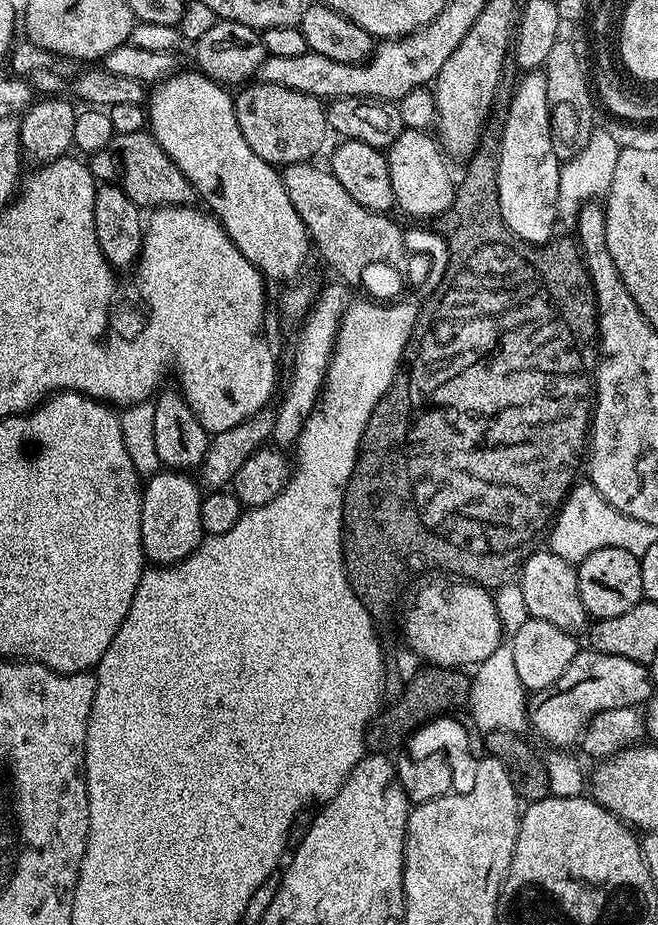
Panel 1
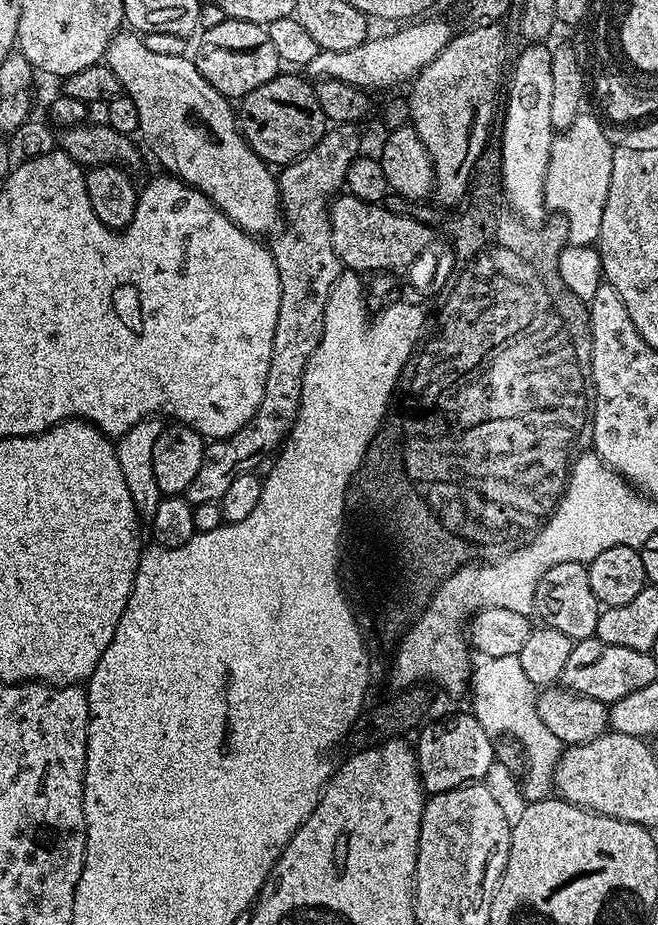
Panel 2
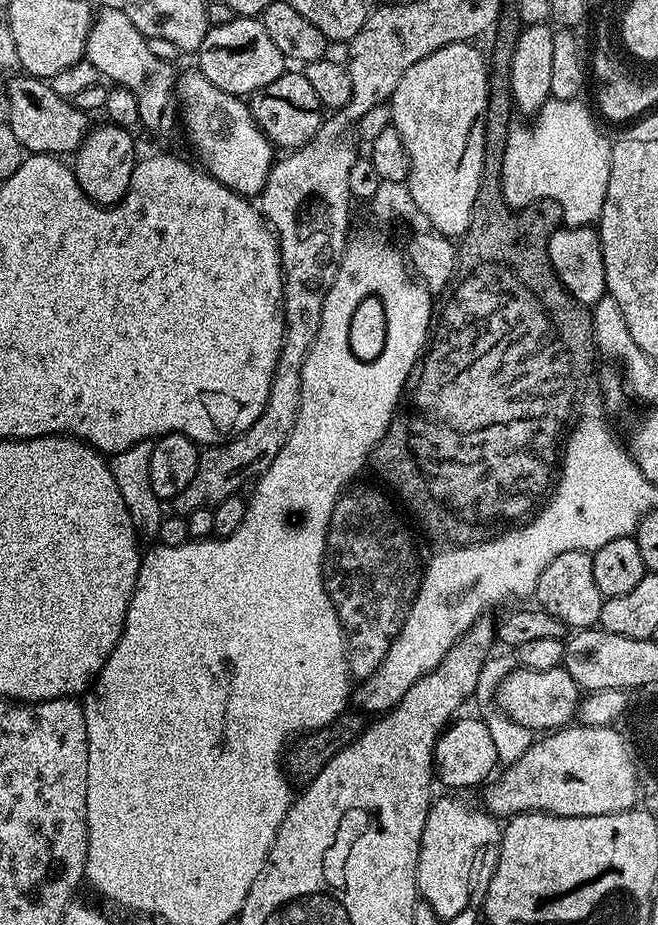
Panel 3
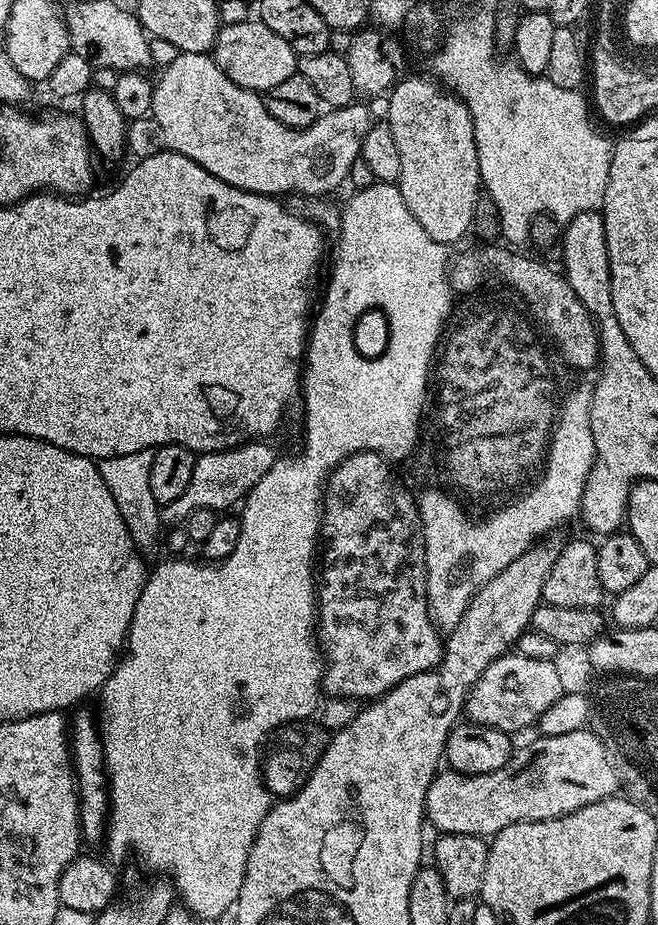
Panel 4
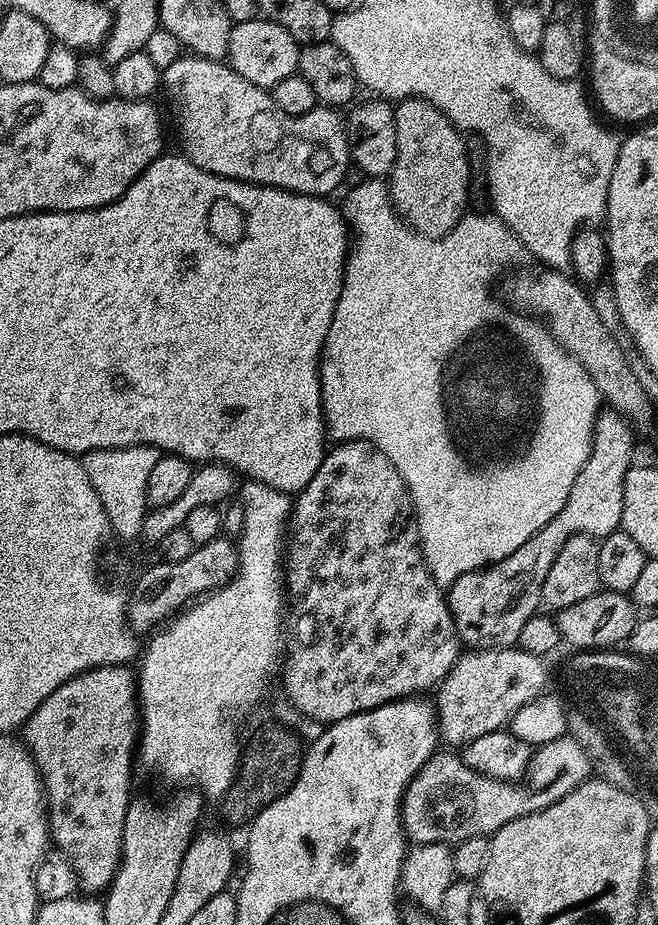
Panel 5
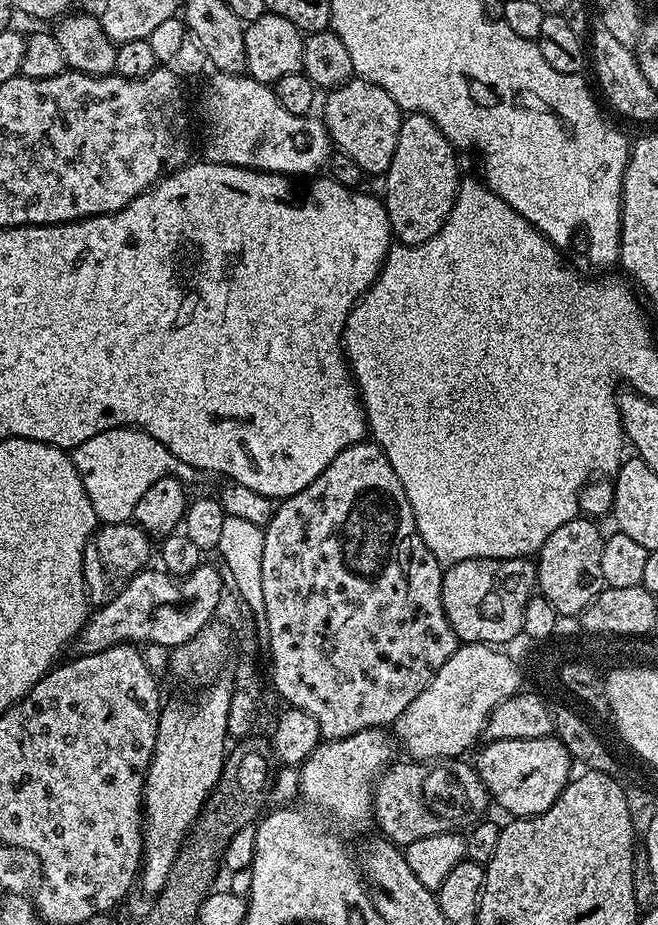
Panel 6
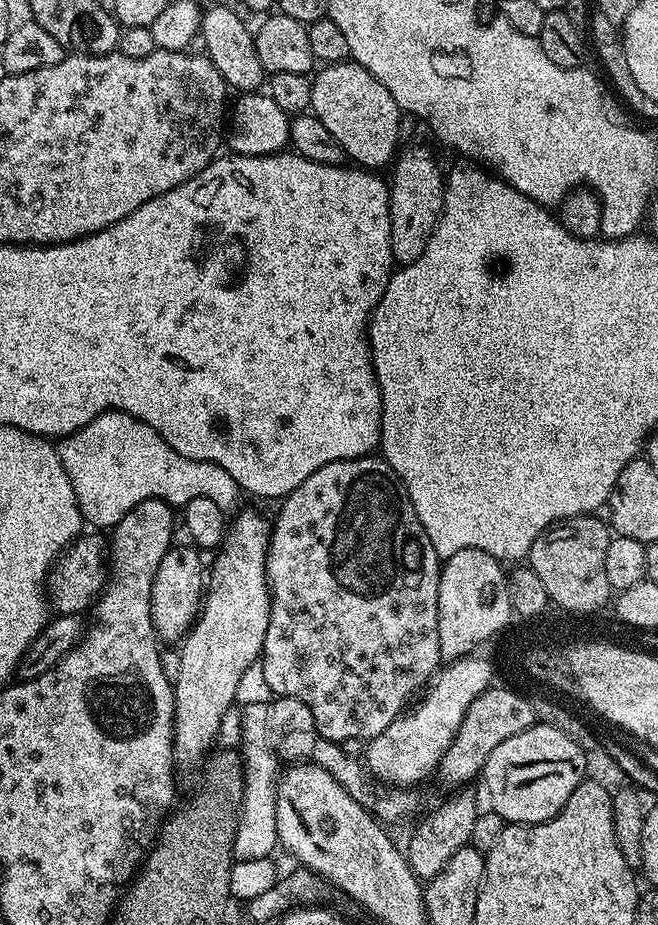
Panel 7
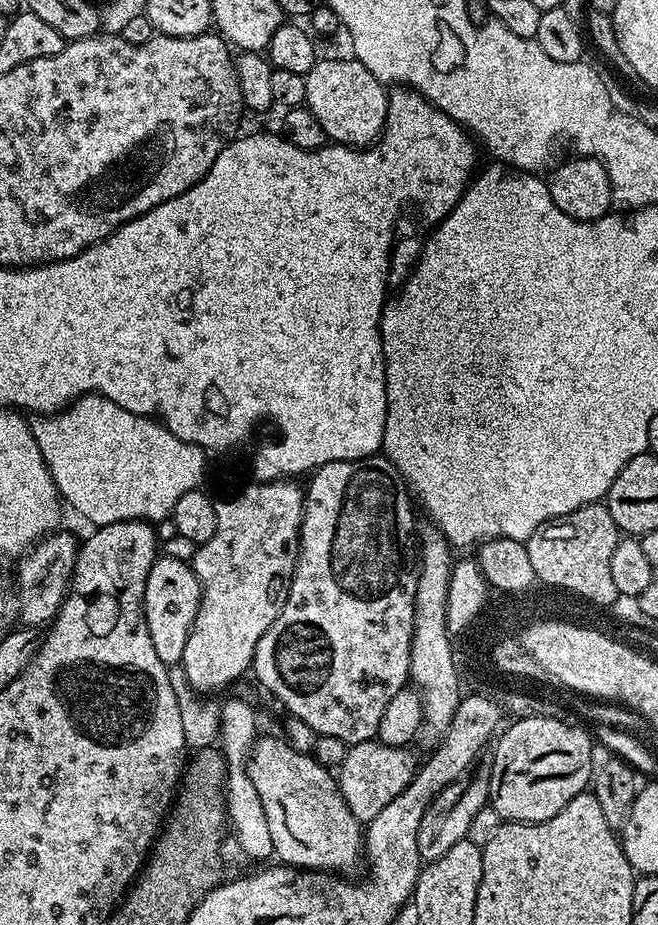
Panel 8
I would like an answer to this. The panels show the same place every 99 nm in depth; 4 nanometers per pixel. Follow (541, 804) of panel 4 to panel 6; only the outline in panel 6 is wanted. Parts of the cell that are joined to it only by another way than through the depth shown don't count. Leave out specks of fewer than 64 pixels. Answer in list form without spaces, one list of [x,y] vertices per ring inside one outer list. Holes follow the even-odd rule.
[[[460,758],[433,760],[431,762],[393,762],[385,768],[372,794],[374,821],[381,828],[383,839],[392,841],[397,846],[418,842],[422,838],[437,836],[443,832],[460,832],[471,829],[485,815],[490,805],[488,791],[471,763],[463,764]]]

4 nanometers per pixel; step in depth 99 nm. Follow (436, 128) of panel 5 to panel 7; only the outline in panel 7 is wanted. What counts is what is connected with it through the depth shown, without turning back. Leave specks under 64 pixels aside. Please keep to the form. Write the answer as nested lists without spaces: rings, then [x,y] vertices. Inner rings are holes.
[[[408,148],[395,157],[388,185],[388,209],[390,210],[390,246],[392,259],[403,266],[410,262],[418,262],[422,258],[422,250],[430,242],[430,234],[440,221],[444,210],[444,190],[446,176],[440,172],[440,164],[432,157],[428,148]]]

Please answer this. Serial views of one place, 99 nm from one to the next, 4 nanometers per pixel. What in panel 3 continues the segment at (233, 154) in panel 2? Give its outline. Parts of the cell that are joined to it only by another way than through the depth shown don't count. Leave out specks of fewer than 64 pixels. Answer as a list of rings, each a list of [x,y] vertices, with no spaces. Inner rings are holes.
[[[103,9],[93,19],[84,54],[105,81],[112,80],[108,82],[128,88],[130,94],[138,98],[138,114],[143,127],[153,128],[156,132],[168,132],[172,128],[172,123],[178,120],[178,72],[172,69],[173,61],[155,56],[148,42],[148,37],[137,30],[125,12],[118,9]]]

